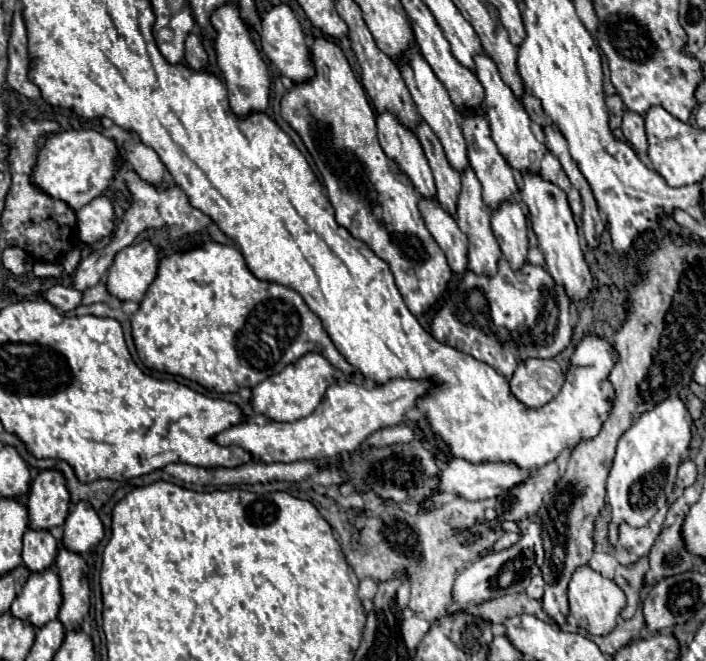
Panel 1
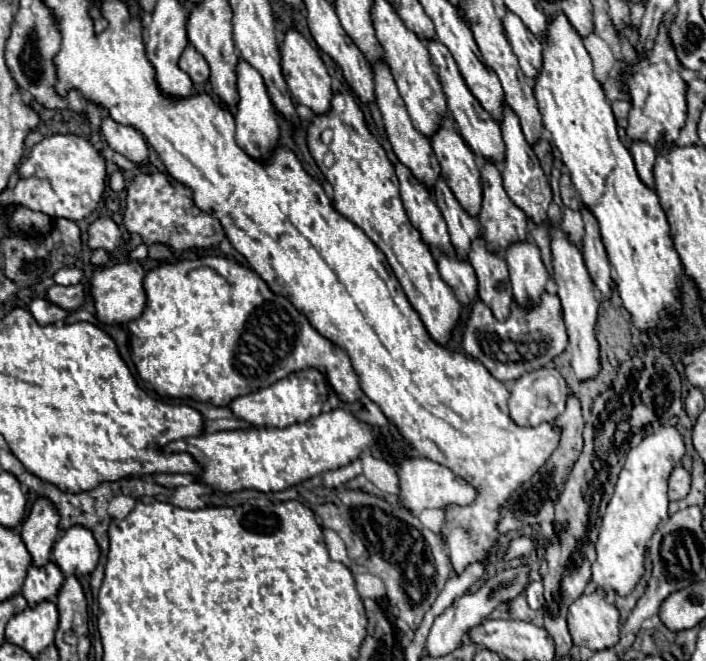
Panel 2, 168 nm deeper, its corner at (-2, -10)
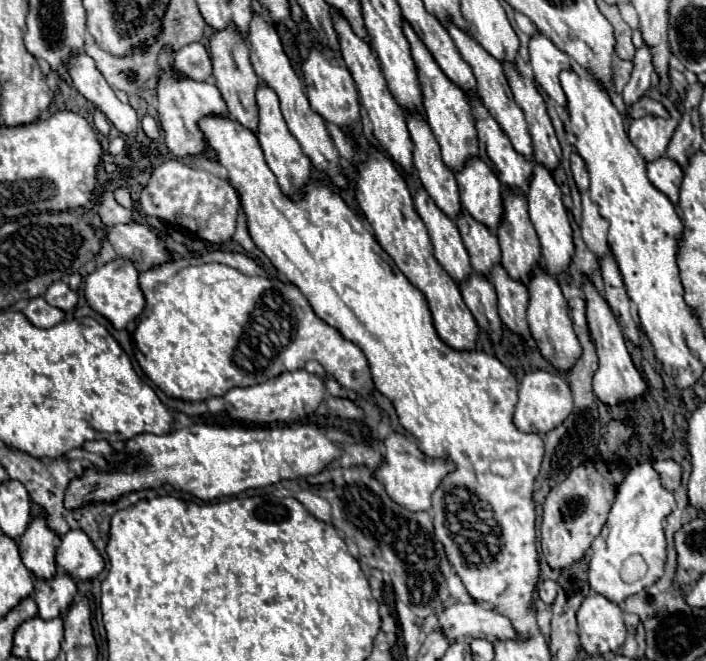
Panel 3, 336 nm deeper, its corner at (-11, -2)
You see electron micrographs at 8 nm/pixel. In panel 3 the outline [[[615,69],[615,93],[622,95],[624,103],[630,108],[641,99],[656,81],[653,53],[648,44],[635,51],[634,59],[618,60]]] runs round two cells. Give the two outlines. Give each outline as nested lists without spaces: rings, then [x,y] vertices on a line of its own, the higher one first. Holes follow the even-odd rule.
[[[643,43],[643,46],[635,51],[632,61],[633,72],[622,93],[623,101],[629,108],[642,96],[645,96],[652,83],[656,81],[653,53],[648,44]]]
[[[618,60],[618,66],[615,69],[615,93],[622,95],[623,88],[629,83],[631,72],[633,72],[633,61]]]

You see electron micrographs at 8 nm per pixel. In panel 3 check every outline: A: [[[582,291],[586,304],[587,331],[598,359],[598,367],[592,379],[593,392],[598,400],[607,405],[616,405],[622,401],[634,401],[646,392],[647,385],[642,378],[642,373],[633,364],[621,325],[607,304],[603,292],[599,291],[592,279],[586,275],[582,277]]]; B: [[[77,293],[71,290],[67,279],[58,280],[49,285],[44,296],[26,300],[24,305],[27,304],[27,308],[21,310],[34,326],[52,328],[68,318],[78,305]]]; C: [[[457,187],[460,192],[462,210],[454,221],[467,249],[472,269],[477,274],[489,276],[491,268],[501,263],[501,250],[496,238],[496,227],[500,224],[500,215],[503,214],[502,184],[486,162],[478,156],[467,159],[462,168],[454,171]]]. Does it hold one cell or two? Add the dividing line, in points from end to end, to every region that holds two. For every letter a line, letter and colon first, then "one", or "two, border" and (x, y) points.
A: one
B: two, border (44, 296), (47, 302), (60, 307), (68, 314)
C: two, border (462, 209), (487, 225), (494, 232)

